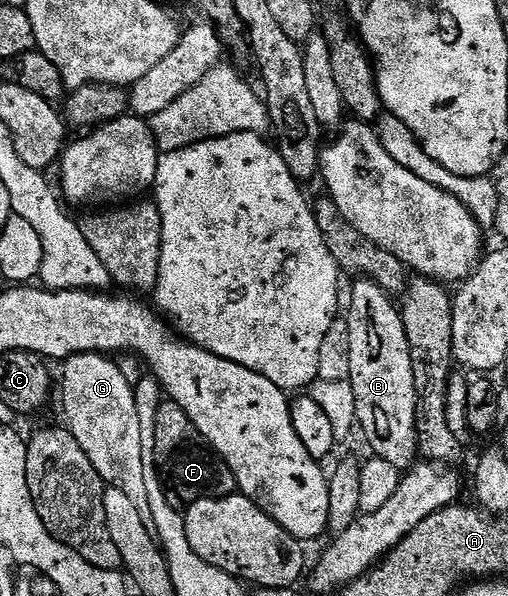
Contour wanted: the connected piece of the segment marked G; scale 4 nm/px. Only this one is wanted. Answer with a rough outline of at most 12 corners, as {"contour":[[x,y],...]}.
{"contour":[[97,351],[63,366],[70,433],[155,532],[133,383]]}

